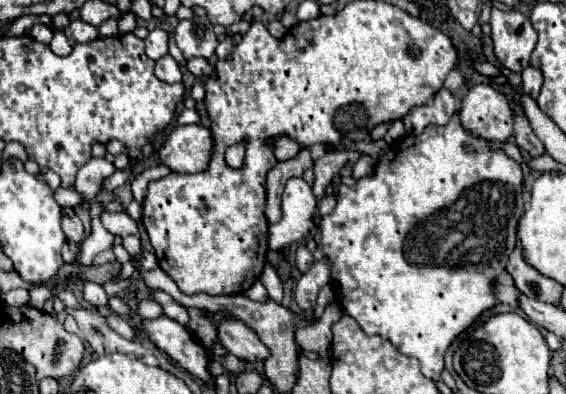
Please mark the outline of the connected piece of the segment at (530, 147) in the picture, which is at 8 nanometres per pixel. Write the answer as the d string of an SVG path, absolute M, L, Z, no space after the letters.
M520 88L514 92L514 114L516 114L516 118L514 118L514 138L516 138L516 144L520 148L524 148L532 158L544 154L544 146L538 140L538 136L532 132L530 122L526 120L524 110L520 106Z

